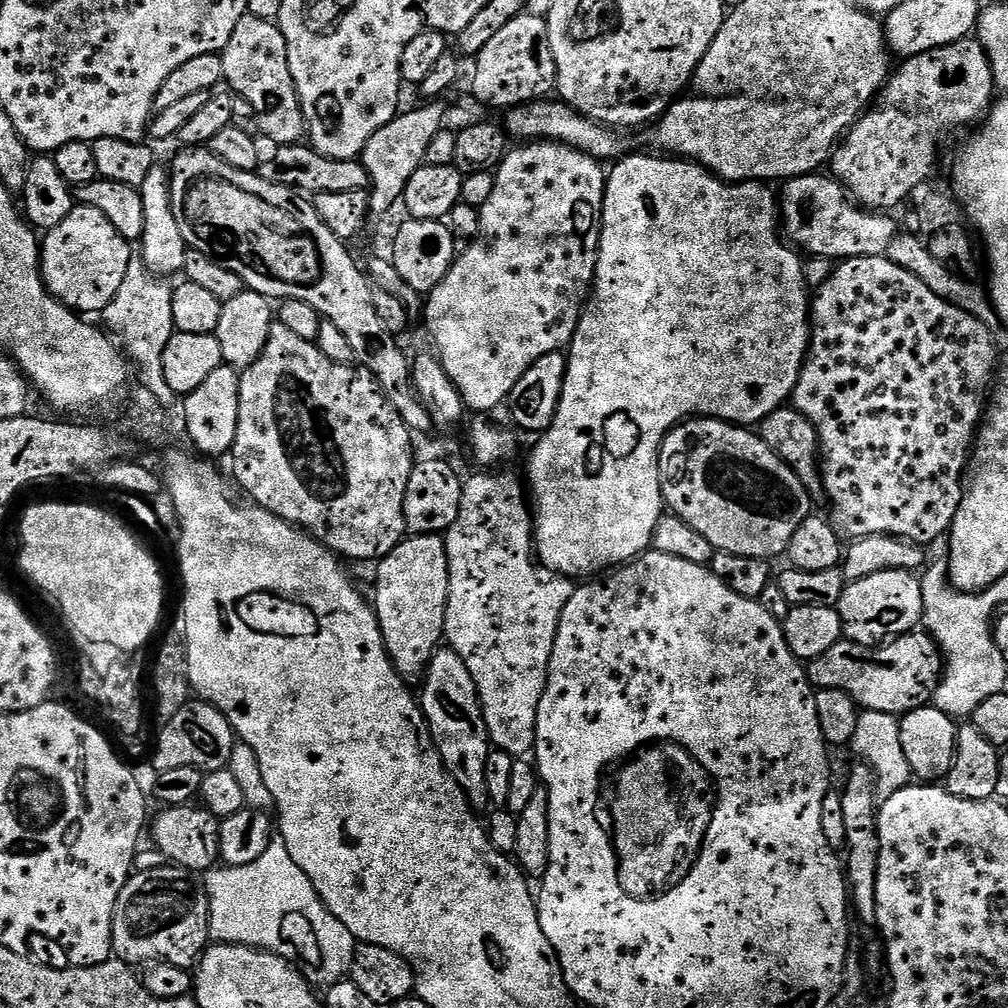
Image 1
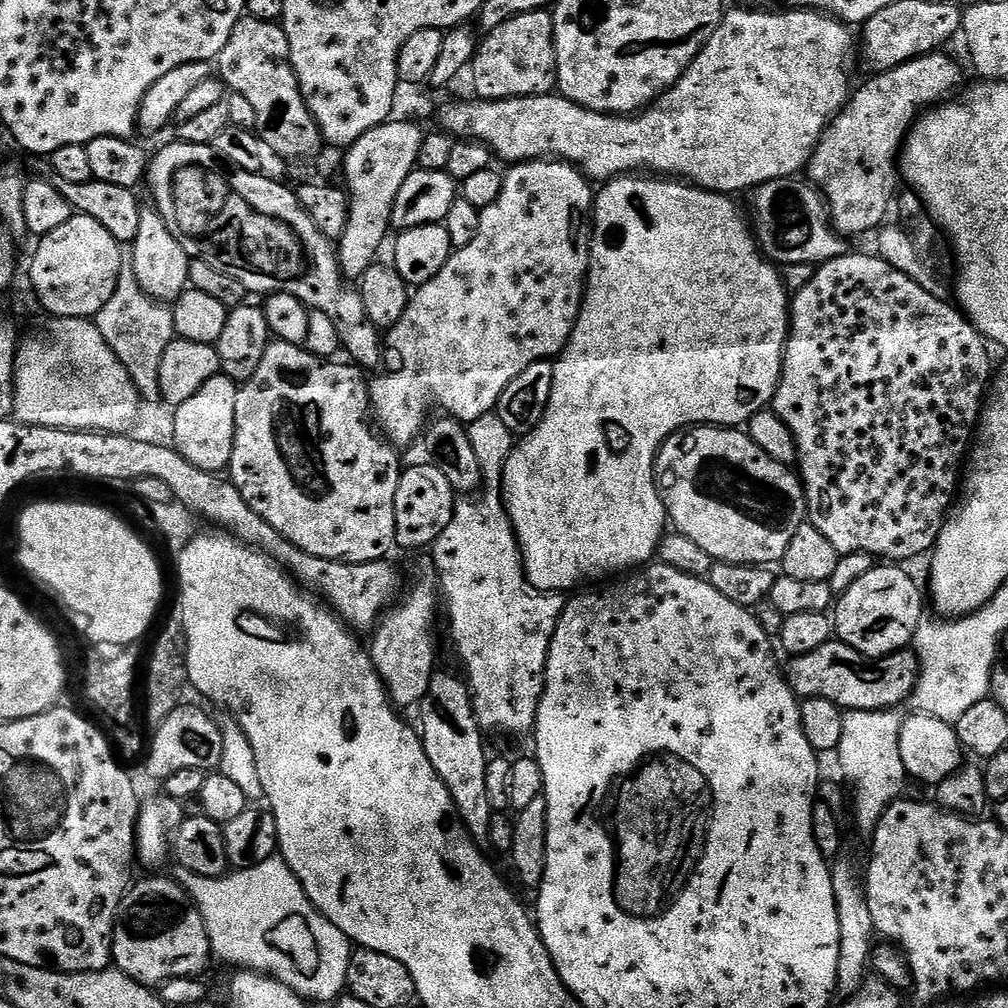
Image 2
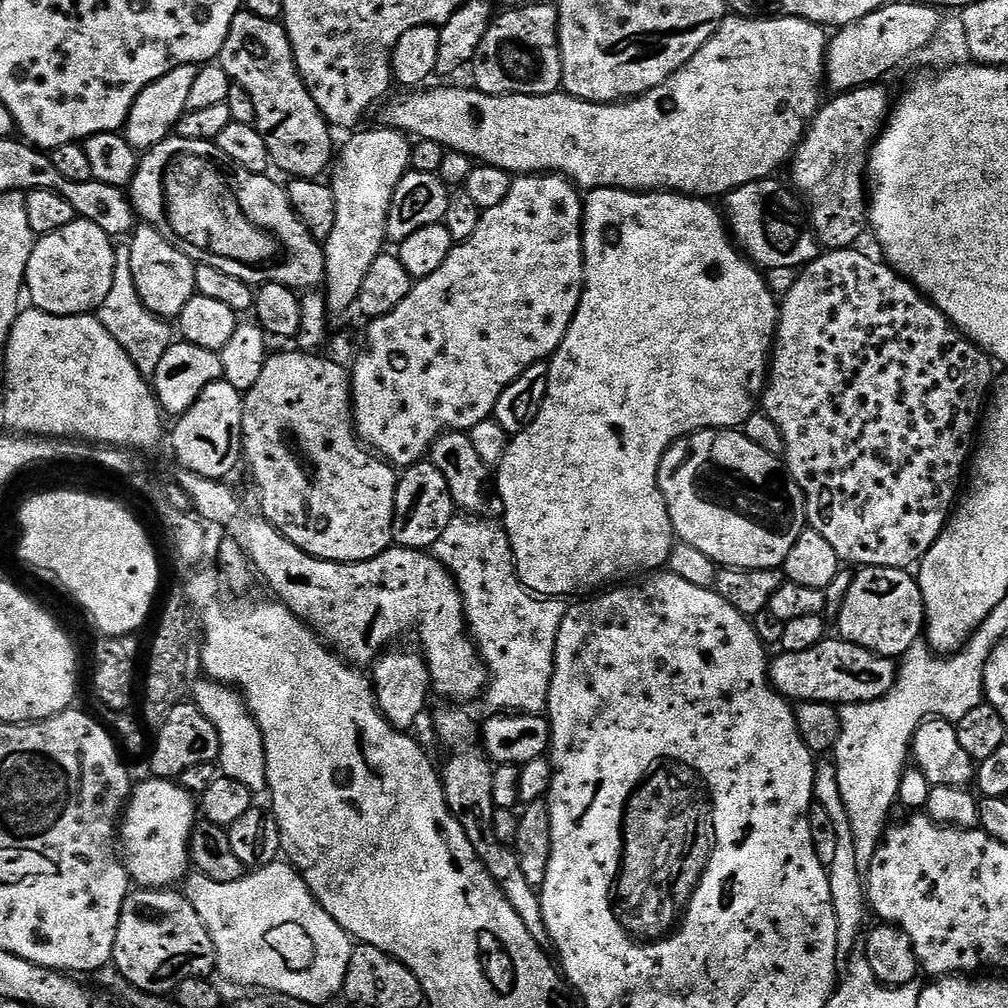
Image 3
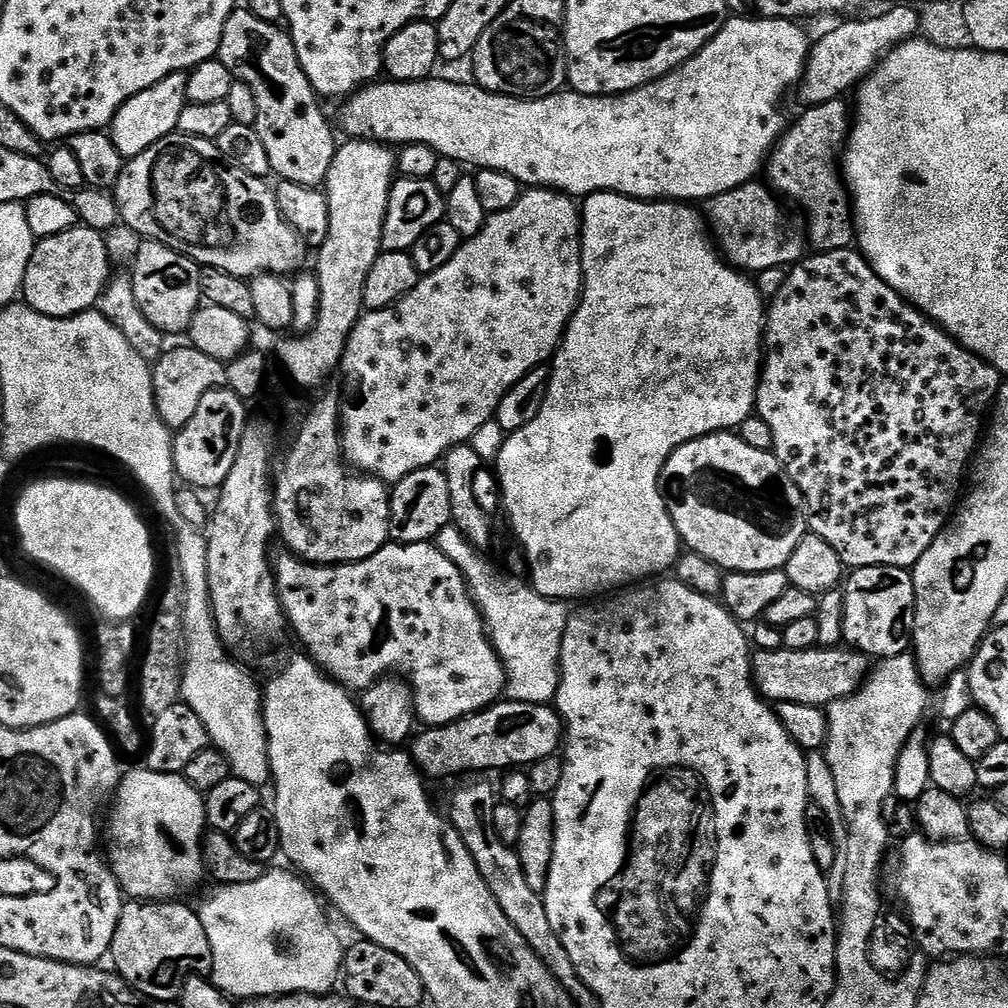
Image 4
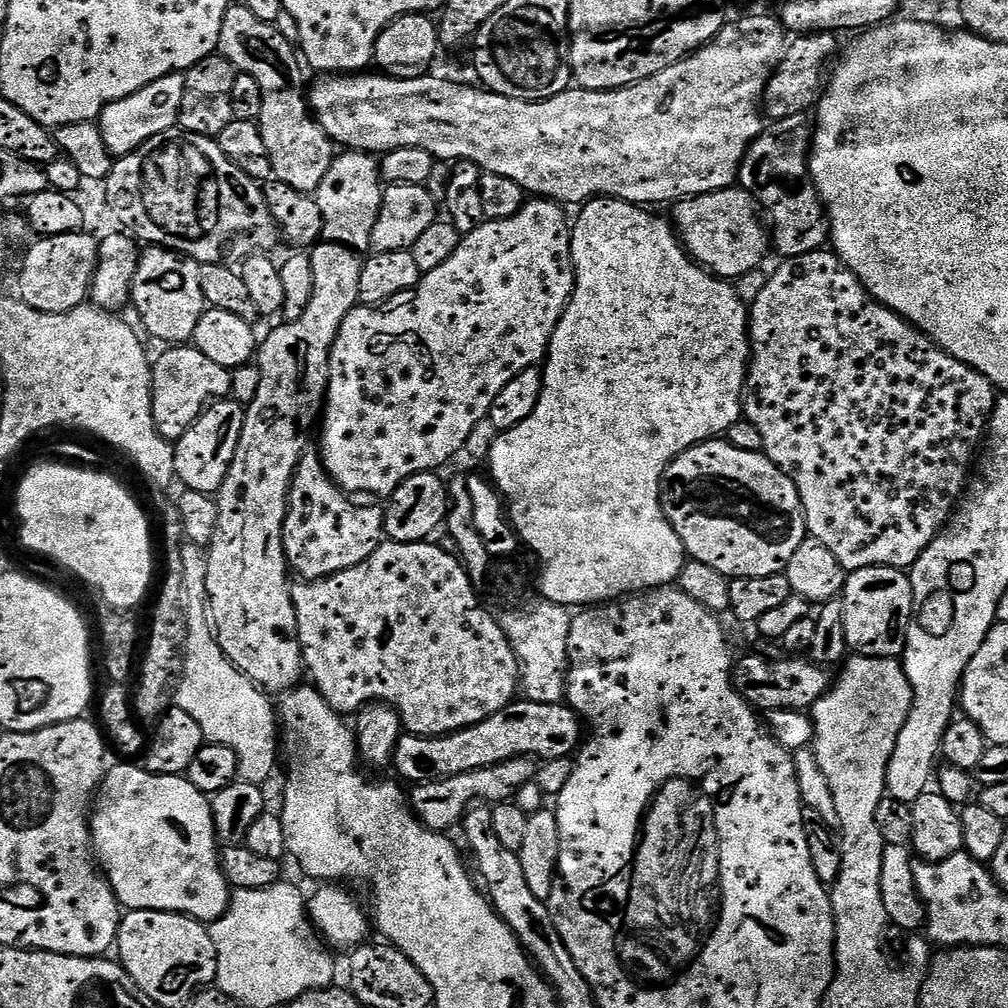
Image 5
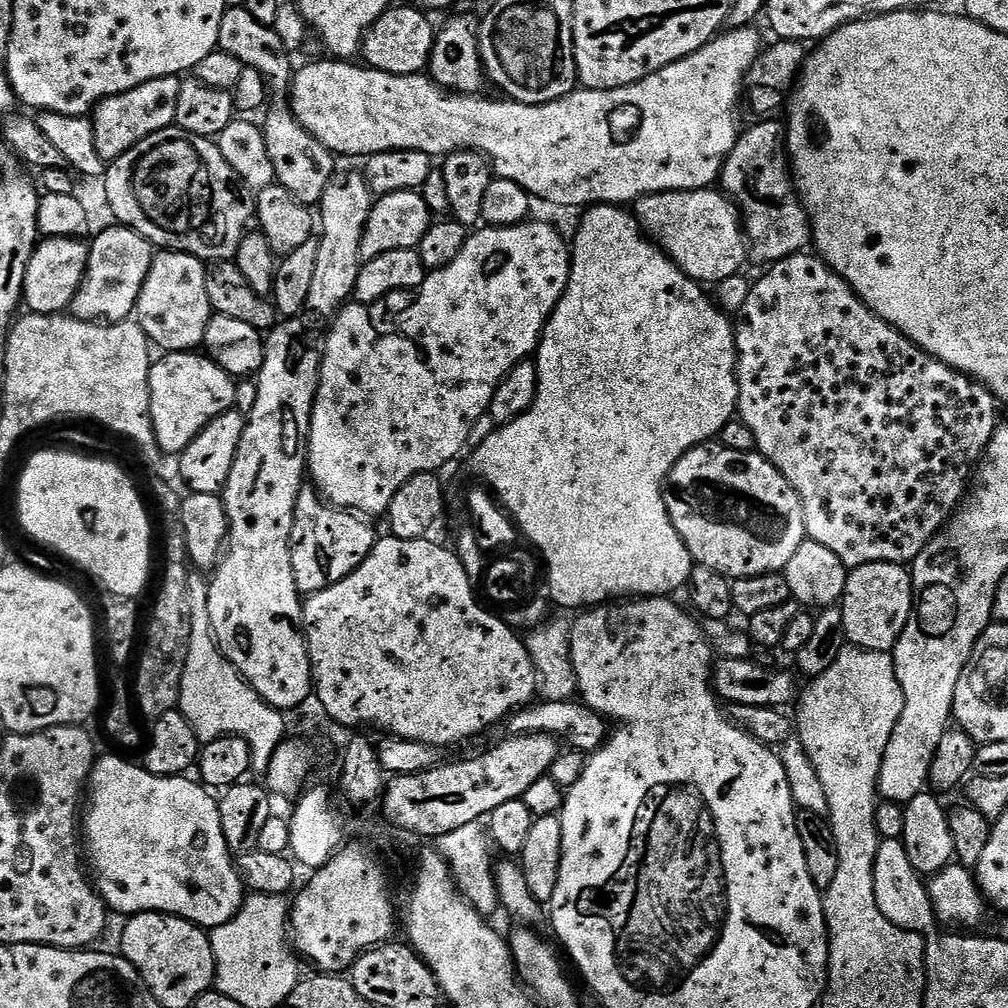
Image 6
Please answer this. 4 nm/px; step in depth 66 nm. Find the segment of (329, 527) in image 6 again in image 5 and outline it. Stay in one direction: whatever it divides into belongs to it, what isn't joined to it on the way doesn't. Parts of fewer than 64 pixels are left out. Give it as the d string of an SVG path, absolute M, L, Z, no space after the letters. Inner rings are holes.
M312 450L305 451L288 491L288 513L284 519L284 557L288 560L289 569L295 575L297 572L301 581L325 580L342 570L350 570L366 562L366 558L370 558L370 554L374 554L374 550L385 543L384 508L375 508L372 502L355 504L352 500L355 499L328 477L319 455Z

